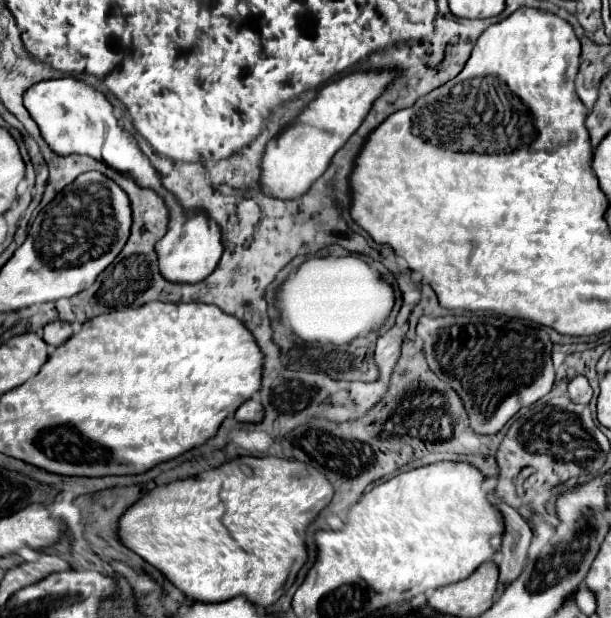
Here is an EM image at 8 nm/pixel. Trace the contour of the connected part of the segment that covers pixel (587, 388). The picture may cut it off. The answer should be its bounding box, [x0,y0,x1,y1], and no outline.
[567,375,593,403]

